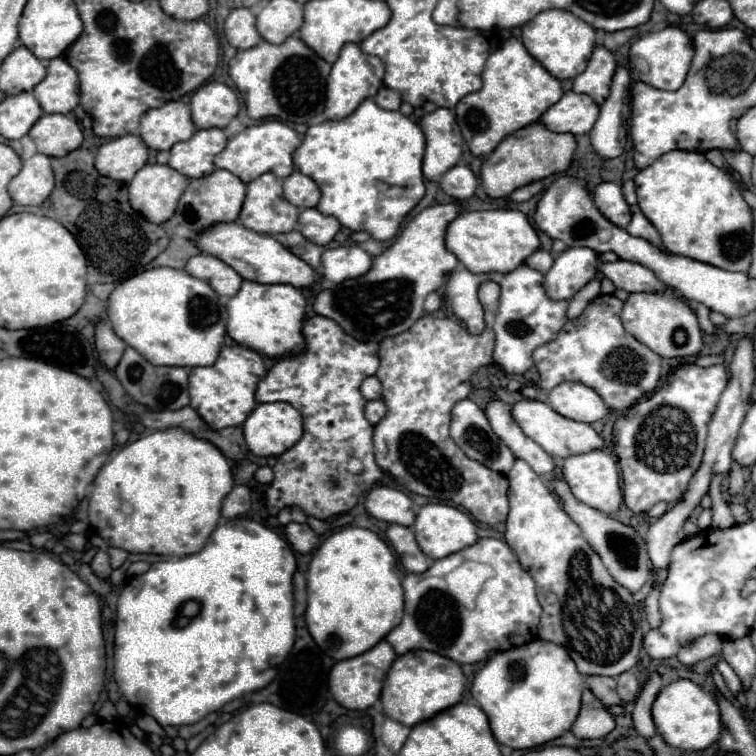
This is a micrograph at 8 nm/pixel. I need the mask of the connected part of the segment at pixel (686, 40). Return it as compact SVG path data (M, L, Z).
M667 26L659 32L651 32L629 48L629 68L639 76L641 82L659 90L677 90L687 76L689 64L693 60L693 40L677 26Z

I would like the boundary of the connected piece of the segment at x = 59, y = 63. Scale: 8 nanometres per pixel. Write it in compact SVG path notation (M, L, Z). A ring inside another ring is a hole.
M53 58L47 68L47 78L33 88L43 112L71 114L79 104L79 78L77 72L63 60Z

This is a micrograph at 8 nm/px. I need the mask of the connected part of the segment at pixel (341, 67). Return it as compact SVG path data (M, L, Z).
M345 44L341 48L341 54L337 58L337 62L331 68L331 74L327 78L327 102L325 102L325 118L327 120L343 120L349 114L353 114L353 110L357 110L357 106L367 100L373 98L379 88L383 86L383 62L377 56L367 56L359 50L357 44Z

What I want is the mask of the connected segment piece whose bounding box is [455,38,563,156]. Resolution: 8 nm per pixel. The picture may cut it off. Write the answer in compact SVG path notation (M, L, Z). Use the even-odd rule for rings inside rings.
M517 38L505 40L501 48L487 58L481 78L481 90L467 94L455 108L457 124L473 156L489 156L505 136L537 122L541 114L563 96L561 82L531 58Z

